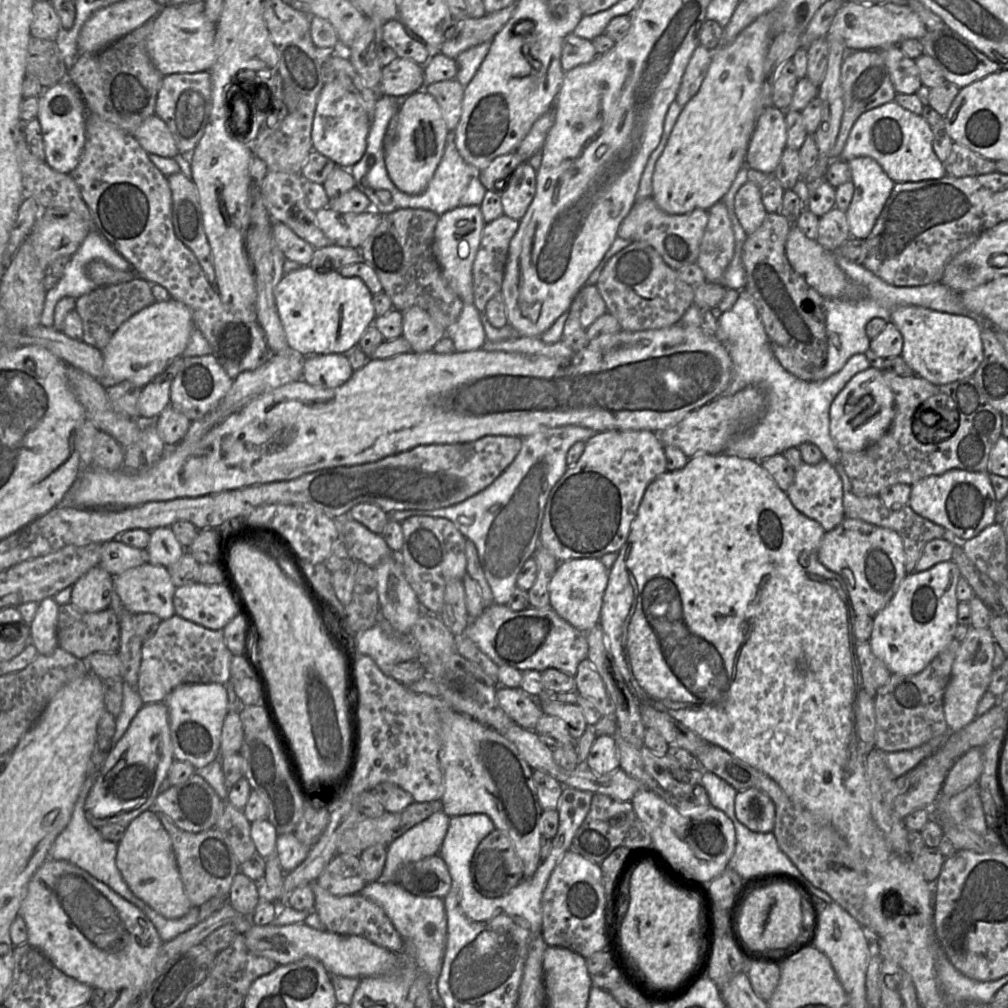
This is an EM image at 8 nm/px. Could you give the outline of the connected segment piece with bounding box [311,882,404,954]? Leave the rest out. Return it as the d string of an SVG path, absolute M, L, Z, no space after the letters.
M311 884L314 894L314 911L327 931L341 935L357 935L372 943L399 954L404 947L404 939L395 929L383 908L360 894L335 896L320 887Z

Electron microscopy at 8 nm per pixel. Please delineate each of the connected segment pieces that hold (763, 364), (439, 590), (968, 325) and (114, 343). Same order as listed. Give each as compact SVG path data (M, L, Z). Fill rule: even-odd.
M745 289L739 291L739 298L736 303L730 310L723 312L718 319L715 336L726 346L733 362L732 379L723 395L735 394L749 385L762 384L767 389L768 399L765 416L756 425L738 425L738 431L730 437L723 453L761 462L772 455L782 454L790 447L798 448L802 443L810 442L819 447L824 456L823 459L826 459L831 465L834 466L839 463L840 451L830 435L830 406L837 394L855 374L871 366L865 354L851 356L840 371L825 380L803 381L797 378L785 370L776 359L773 352L773 343L765 331L756 306Z
M413 516L404 520L401 527L403 546L398 554L406 579L423 610L439 615L447 584L467 574L466 538L450 520L442 517Z
M899 306L892 310L890 321L903 337L900 356L916 376L934 385L945 385L972 377L983 360L981 329L970 317L919 306Z
M170 298L167 301L155 301L142 308L120 325L101 350L104 371L98 381L105 388L124 380L144 387L170 362L181 356L193 328L191 310L178 300Z

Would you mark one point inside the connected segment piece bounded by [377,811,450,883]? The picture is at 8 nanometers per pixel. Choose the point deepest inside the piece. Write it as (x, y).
(422, 840)

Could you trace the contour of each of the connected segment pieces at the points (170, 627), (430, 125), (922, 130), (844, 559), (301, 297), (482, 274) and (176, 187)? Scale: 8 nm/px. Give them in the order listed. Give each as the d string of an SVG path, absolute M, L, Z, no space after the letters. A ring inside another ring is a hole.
M177 614L161 621L155 634L143 642L141 652L137 692L144 704L163 702L170 692L182 684L225 684L230 679L230 665L233 655L225 644L222 631L204 628Z
M425 89L415 91L401 100L396 135L393 140L384 136L386 170L400 191L417 195L425 190L443 156L448 132L440 106Z
M895 101L864 112L853 125L839 159L850 161L862 156L876 160L895 183L939 179L947 174L944 163L939 160L933 149L932 127L921 114L914 114Z
M844 518L834 529L825 531L818 559L824 567L843 579L856 616L874 617L887 606L906 577L901 537L890 529L861 520Z
M306 265L284 273L274 289L274 299L290 352L304 356L349 352L358 345L363 333L376 318L372 293L365 283L359 277L344 277L334 269L319 272Z
M503 213L484 225L472 268L474 306L480 312L501 291L510 241L519 223Z
M181 172L166 177L171 191L171 220L176 237L193 253L208 282L214 286L215 273L205 235L197 189Z

